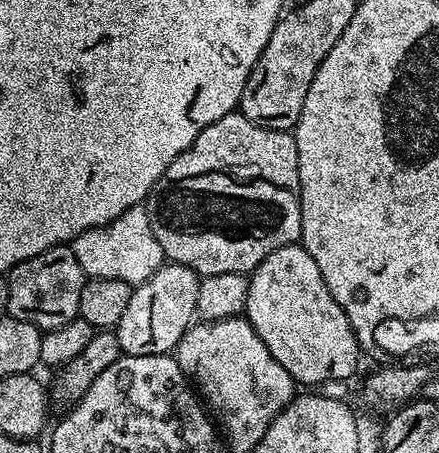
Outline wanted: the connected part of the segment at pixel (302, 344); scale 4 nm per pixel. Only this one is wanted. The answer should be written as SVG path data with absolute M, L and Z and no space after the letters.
M290 243L284 249L276 249L276 253L268 253L264 261L255 271L249 272L248 301L244 318L256 329L260 341L268 345L268 353L288 369L295 384L302 383L334 383L337 379L350 379L358 367L358 350L360 344L354 335L352 325L336 305L336 297L328 293L328 285L324 285L324 277L320 277L320 269L316 261L298 243Z

